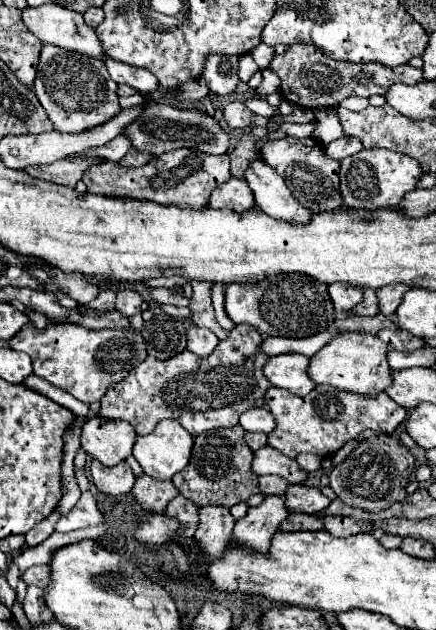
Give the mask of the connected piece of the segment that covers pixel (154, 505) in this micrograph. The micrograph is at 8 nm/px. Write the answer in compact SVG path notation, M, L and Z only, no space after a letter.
M142 475L136 479L132 487L134 499L142 505L142 509L152 509L158 513L164 513L166 503L178 493L178 489L172 485L172 481L158 481L148 475Z

